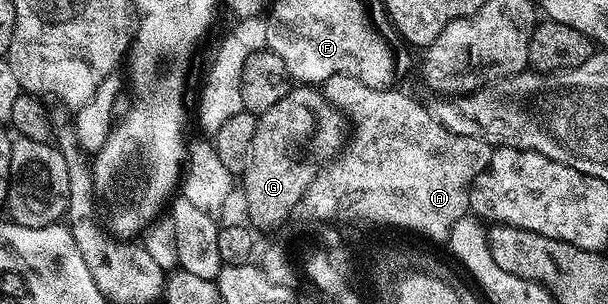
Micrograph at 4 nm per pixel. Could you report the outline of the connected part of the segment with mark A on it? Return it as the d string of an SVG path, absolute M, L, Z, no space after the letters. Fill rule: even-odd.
M332 74L332 76L324 82L323 93L325 98L343 114L347 115L348 119L352 122L351 146L353 142L353 148L349 152L349 158L342 157L340 160L337 160L334 164L334 168L324 175L323 180L317 181L317 186L312 185L309 187L309 191L307 191L304 196L308 213L314 213L320 216L332 215L335 212L340 212L341 214L366 214L371 218L384 219L385 222L404 223L405 226L416 226L418 230L429 231L433 237L442 238L445 234L451 236L451 230L455 228L457 221L459 221L460 218L466 217L467 211L469 210L469 190L472 188L474 180L485 170L488 170L493 160L494 147L487 145L481 138L468 138L467 136L459 136L458 134L451 133L448 128L437 121L436 117L434 117L430 111L428 114L411 95L404 94L403 91L397 89L398 88L380 90L379 88L371 88L367 84L363 84L363 80L355 80L355 76L347 76L346 74Z

